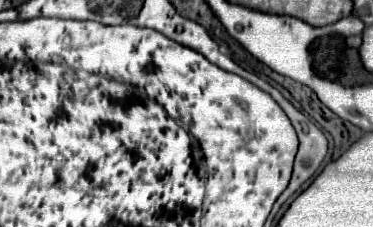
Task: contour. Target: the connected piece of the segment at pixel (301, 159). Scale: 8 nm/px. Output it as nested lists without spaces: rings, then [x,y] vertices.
[[[268,87],[268,93],[272,93],[272,97],[276,99],[276,103],[284,109],[284,113],[290,117],[292,125],[296,127],[298,131],[298,137],[300,137],[300,149],[298,149],[298,155],[296,155],[296,161],[294,161],[294,173],[292,173],[292,179],[288,183],[288,187],[284,189],[284,193],[278,197],[274,209],[280,209],[280,205],[296,191],[304,185],[304,181],[308,181],[316,171],[318,167],[322,165],[324,161],[324,153],[328,149],[328,141],[324,141],[326,137],[322,135],[322,131],[310,123],[306,119],[306,115],[302,111],[298,111],[290,101],[286,101],[284,97],[280,97],[276,93],[276,89],[270,89]]]

